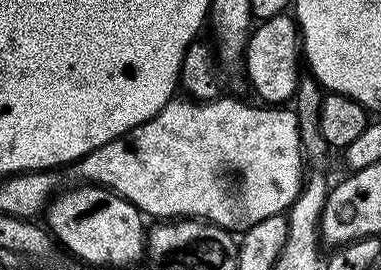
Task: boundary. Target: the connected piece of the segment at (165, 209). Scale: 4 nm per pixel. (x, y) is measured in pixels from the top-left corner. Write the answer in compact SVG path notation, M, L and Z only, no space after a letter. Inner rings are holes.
M225 97L211 102L172 98L149 121L89 152L70 168L71 175L75 179L83 178L79 180L84 184L106 187L133 204L144 216L151 218L152 215L152 220L201 219L204 223L216 223L226 231L242 233L257 225L257 221L265 221L265 217L284 214L299 195L305 178L299 122L294 110L283 105L258 106L250 107L239 99Z

